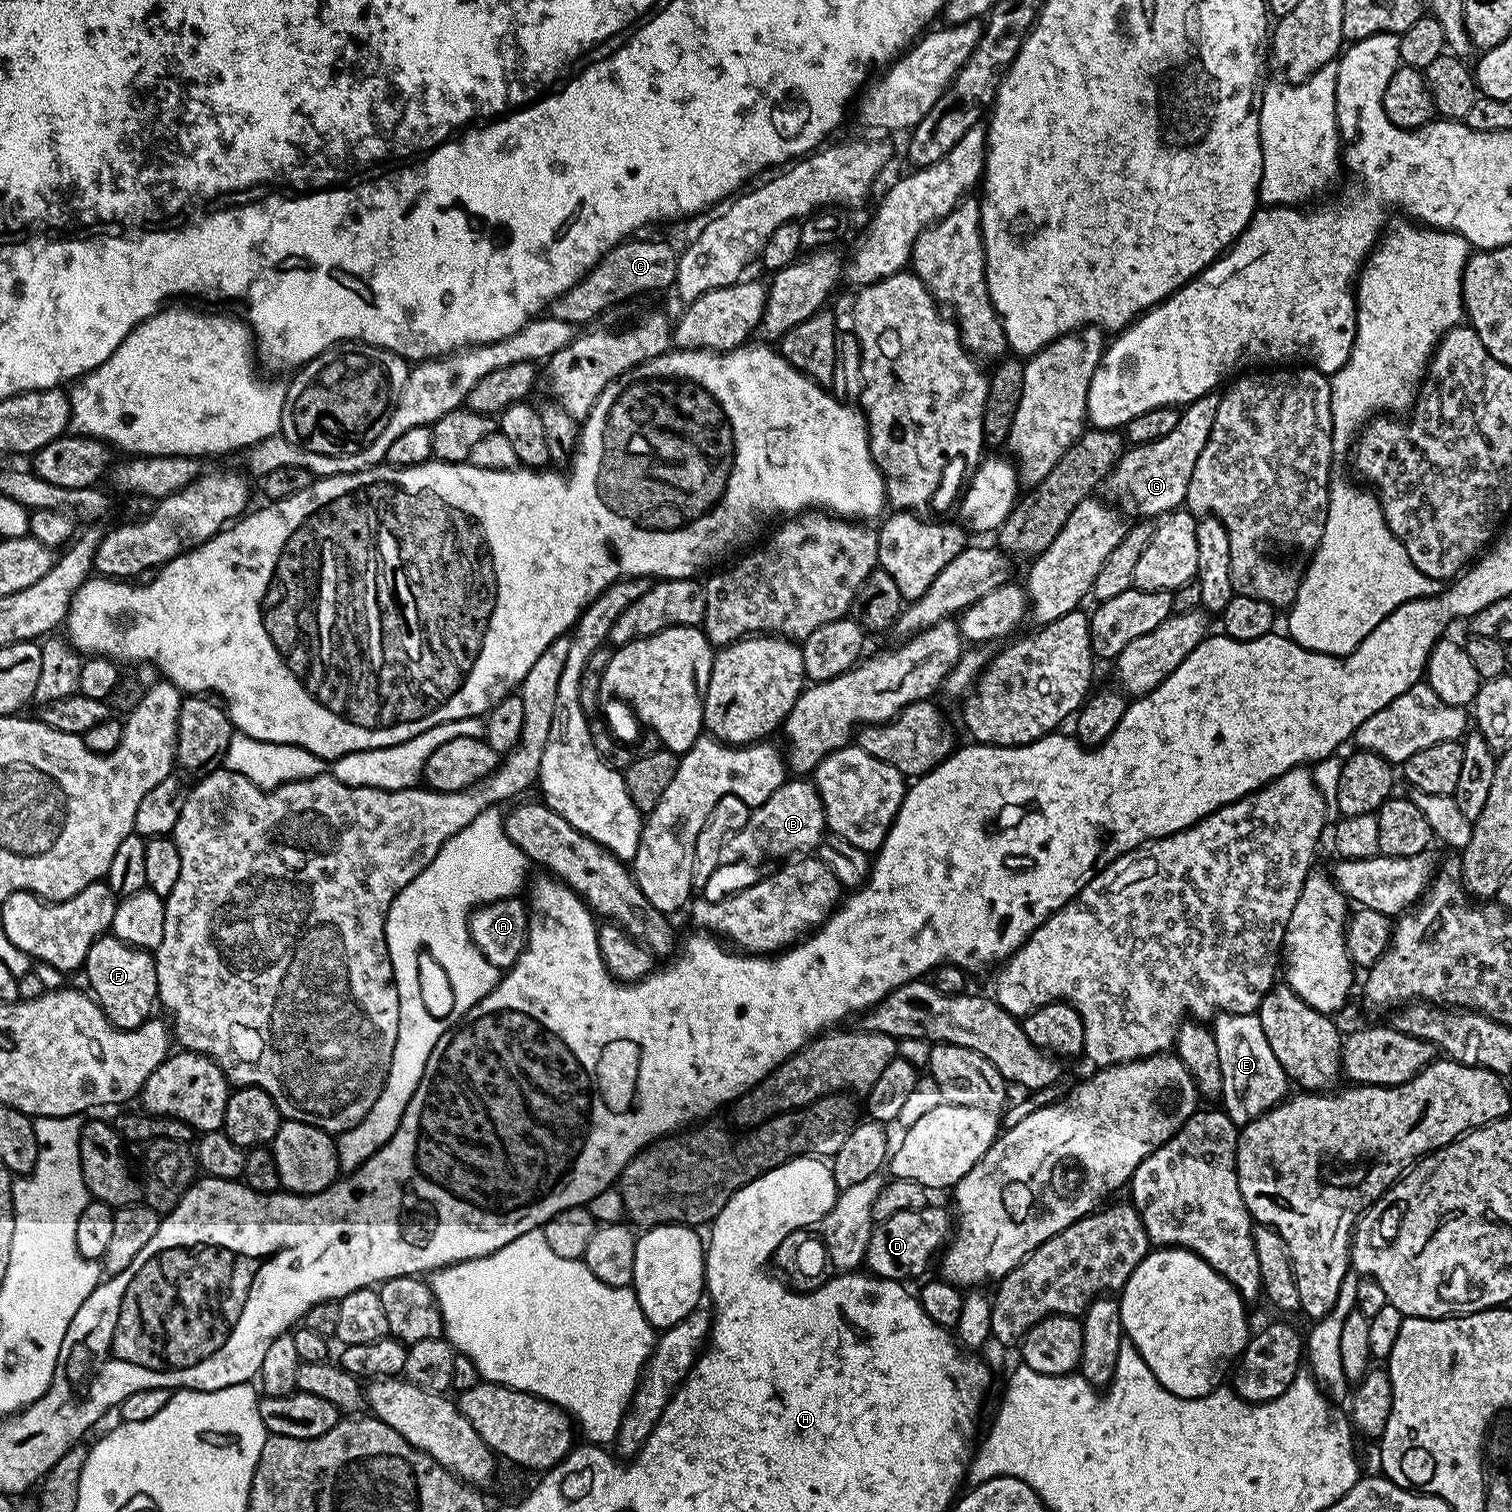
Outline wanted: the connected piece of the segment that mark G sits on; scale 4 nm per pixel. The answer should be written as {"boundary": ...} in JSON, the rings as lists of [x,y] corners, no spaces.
{"boundary":[[[1219,391],[1206,393],[1180,412],[1177,425],[1170,434],[1148,444],[1129,447],[1108,473],[1102,485],[1103,491],[1108,491],[1112,496],[1118,492],[1130,500],[1140,518],[1163,518],[1169,512],[1177,511],[1186,501],[1190,474],[1194,474],[1194,465],[1206,447],[1210,430],[1214,430],[1220,398]]]}

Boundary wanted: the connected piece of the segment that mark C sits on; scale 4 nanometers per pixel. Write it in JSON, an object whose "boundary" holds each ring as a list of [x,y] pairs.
{"boundary":[[[629,238],[623,244],[615,244],[573,288],[552,301],[550,314],[554,318],[562,318],[562,322],[583,326],[595,316],[602,315],[607,308],[612,308],[639,292],[671,289],[676,282],[680,261],[677,249],[672,249],[664,240],[640,239]]]}

